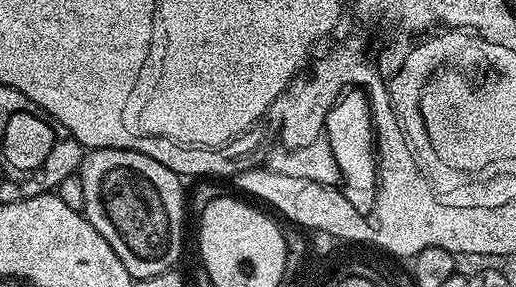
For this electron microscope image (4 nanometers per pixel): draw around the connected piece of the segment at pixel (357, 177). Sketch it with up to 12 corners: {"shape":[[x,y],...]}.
{"shape":[[366,93],[327,111],[324,136],[344,196],[369,217],[376,139]]}

